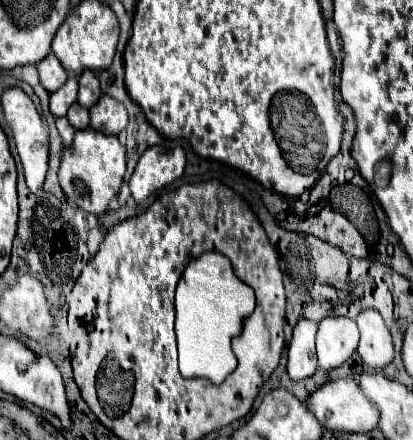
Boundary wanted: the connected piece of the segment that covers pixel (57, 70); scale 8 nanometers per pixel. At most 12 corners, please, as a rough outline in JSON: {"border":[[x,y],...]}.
{"border":[[52,53],[36,67],[48,93],[60,89],[68,79]]}

